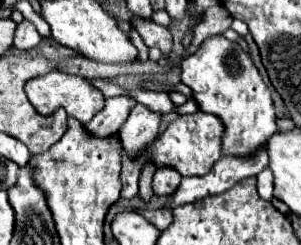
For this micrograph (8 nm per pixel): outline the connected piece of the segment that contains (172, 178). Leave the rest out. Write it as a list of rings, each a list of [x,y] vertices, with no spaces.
[[[159,167],[159,171],[155,171],[153,175],[153,193],[167,197],[179,187],[179,183],[181,183],[179,171],[175,171],[173,167]]]

